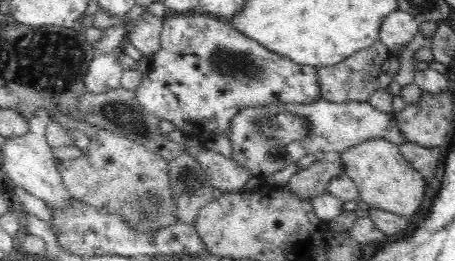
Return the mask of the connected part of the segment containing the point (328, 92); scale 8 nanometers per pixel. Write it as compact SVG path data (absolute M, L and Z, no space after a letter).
M376 41L370 49L364 49L364 51L350 55L344 63L338 63L334 67L320 67L318 69L318 83L320 83L322 99L334 101L334 103L368 101L374 91L382 89L378 83L378 75L382 73L382 65L388 57L390 57L388 49L380 41Z

